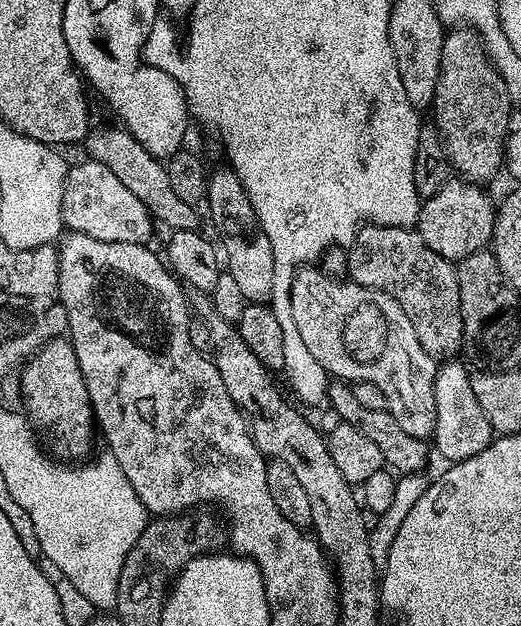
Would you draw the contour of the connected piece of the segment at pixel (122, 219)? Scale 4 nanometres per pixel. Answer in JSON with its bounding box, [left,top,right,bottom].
[61,161,155,243]

